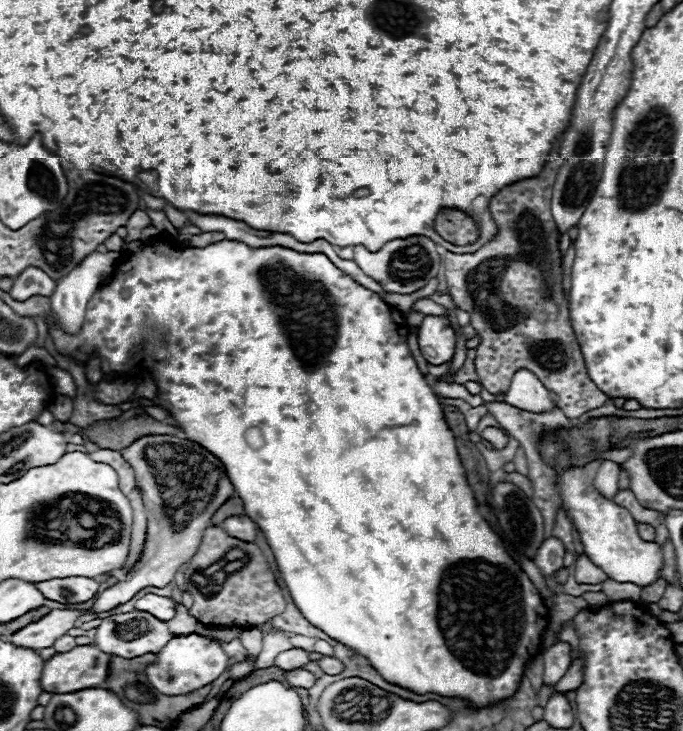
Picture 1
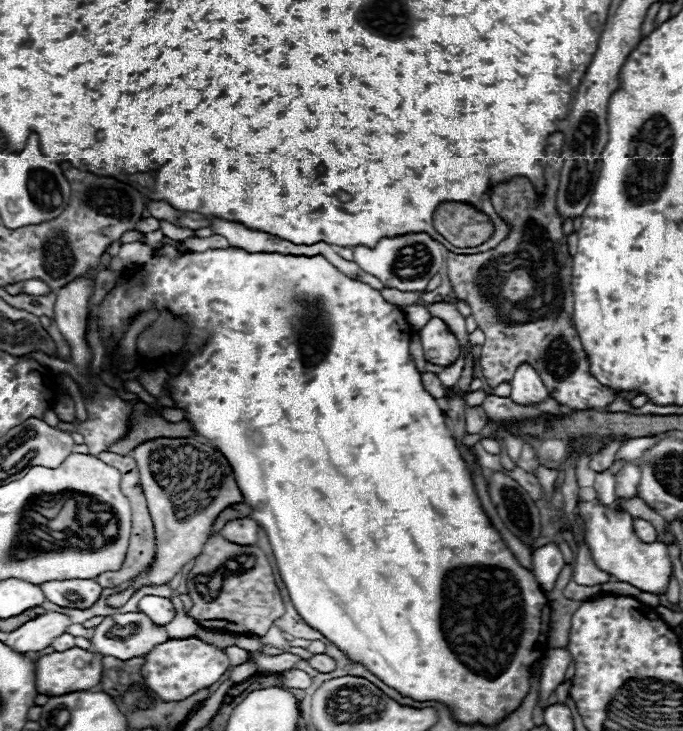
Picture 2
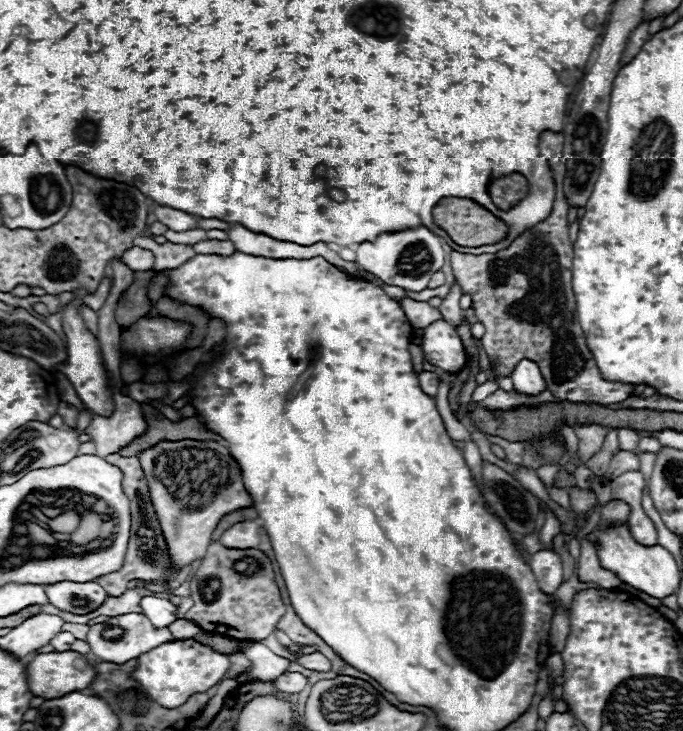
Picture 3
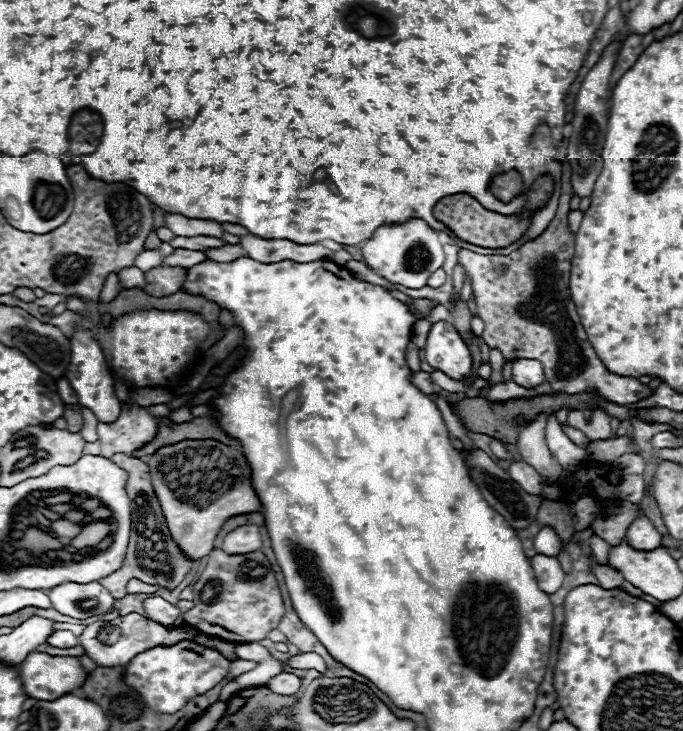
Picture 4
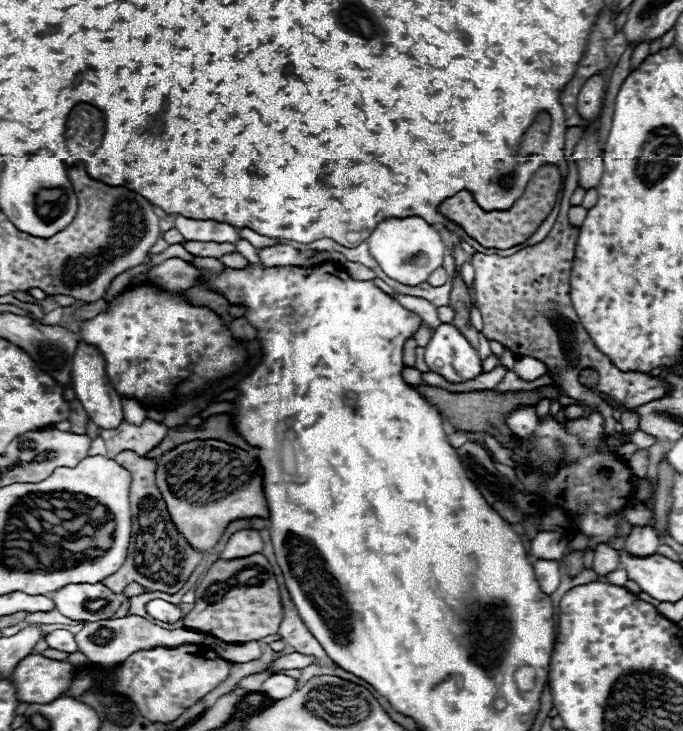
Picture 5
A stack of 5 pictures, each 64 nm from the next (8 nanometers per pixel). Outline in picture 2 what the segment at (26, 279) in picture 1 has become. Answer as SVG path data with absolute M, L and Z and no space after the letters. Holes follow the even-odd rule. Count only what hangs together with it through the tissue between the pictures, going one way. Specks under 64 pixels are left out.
M32 280L32 282L24 282L24 294L32 294L32 296L44 296L48 294L48 286L40 280Z

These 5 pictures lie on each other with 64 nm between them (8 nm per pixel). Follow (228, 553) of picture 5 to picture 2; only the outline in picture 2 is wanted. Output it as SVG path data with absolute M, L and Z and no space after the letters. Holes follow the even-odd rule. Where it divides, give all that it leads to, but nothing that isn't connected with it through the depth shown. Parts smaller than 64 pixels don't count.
M252 518L232 520L222 528L222 536L228 542L240 544L240 546L256 546L258 540L258 522Z

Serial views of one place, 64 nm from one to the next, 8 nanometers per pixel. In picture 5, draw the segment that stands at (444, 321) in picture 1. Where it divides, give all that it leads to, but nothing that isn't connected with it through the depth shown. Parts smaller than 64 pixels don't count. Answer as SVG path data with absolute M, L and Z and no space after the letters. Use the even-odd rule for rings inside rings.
M442 324L434 332L426 346L424 360L430 372L440 374L452 384L468 382L484 374L478 352L452 324Z

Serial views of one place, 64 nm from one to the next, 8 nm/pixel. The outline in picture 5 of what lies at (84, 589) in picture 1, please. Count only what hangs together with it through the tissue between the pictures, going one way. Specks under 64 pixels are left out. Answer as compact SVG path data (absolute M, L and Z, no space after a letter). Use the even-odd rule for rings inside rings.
M80 582L60 588L52 594L52 600L56 602L56 610L70 620L98 622L114 618L124 602L124 596L114 594L102 582Z

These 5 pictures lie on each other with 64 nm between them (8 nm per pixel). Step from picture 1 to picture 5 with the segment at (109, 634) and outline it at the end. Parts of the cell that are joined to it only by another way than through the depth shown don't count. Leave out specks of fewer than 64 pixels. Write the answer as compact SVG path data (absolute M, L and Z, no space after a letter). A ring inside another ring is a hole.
M126 616L126 618L114 618L114 620L100 620L100 622L86 622L84 628L74 636L78 644L78 652L82 652L90 662L96 662L98 666L116 666L116 662L124 662L130 654L138 650L150 650L150 648L176 648L182 644L196 644L200 640L200 634L196 630L180 628L180 630L164 630L160 626L150 624L148 620L140 616ZM108 630L112 636L108 640L102 638L102 642L96 642L94 636L98 632Z

